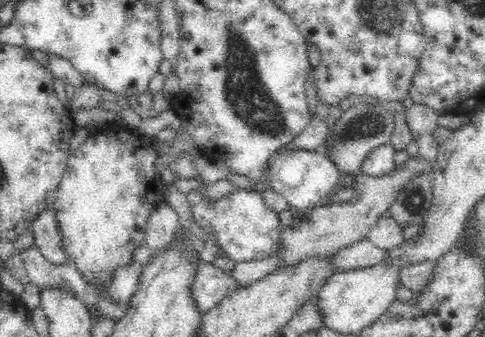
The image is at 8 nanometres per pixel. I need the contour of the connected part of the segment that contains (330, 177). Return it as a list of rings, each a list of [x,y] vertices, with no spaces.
[[[285,148],[271,157],[268,187],[282,194],[287,200],[288,209],[310,210],[320,200],[339,187],[340,172],[321,149],[312,151],[306,148]]]

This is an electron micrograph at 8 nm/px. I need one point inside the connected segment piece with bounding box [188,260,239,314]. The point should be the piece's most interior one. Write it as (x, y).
(210, 284)

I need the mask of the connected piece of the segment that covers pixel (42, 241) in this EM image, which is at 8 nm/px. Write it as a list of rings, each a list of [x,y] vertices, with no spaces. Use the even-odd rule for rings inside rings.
[[[47,208],[30,223],[34,235],[34,244],[48,262],[52,264],[66,263],[66,254],[63,254],[62,239],[54,220],[54,211]]]

